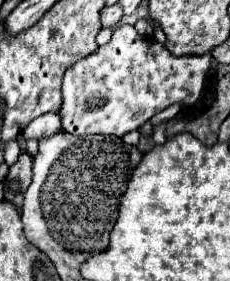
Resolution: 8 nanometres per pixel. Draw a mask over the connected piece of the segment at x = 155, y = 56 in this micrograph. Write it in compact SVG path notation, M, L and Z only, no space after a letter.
M120 26L108 44L100 46L92 56L70 66L64 74L60 120L62 130L84 134L114 134L138 130L154 114L174 102L186 106L200 98L212 54L176 58L158 42L142 40L134 26Z

